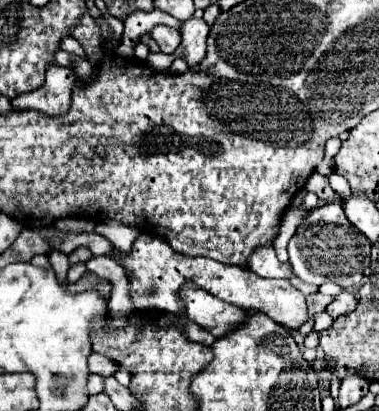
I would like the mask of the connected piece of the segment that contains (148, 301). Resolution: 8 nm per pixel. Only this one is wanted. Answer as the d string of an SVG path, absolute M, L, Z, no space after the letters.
M139 235L133 243L133 251L129 255L121 253L121 265L133 273L131 279L131 299L135 309L145 311L145 309L161 309L169 313L181 313L183 305L177 299L179 287L187 281L193 279L197 287L205 289L207 293L215 295L221 301L233 303L241 309L253 309L269 315L273 321L283 325L285 329L299 329L307 319L307 303L305 295L297 291L289 281L285 279L265 279L257 277L257 273L249 269L239 269L237 265L227 265L219 263L207 257L185 257L177 255L169 243L163 237L157 235Z

